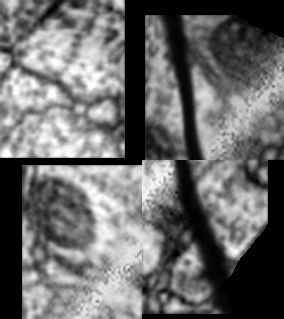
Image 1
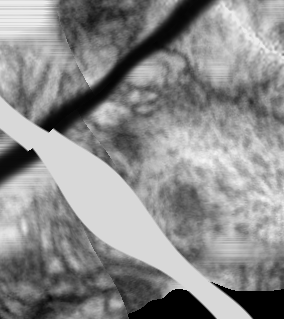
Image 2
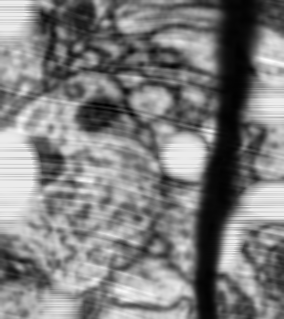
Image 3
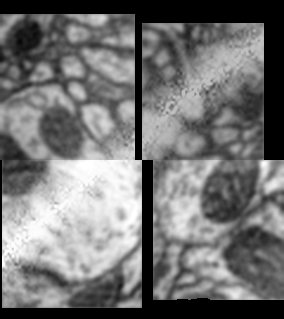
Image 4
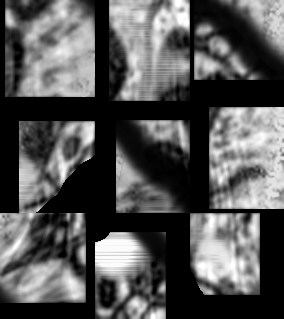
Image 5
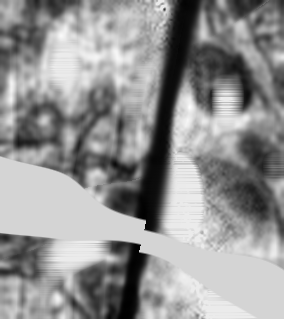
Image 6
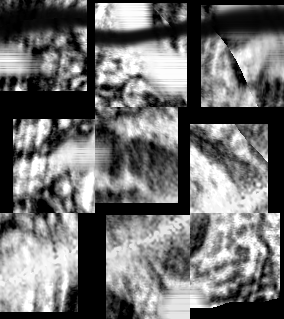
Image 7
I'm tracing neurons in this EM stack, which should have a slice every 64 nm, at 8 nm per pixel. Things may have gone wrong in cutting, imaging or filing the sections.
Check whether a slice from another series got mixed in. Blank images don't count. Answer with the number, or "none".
none

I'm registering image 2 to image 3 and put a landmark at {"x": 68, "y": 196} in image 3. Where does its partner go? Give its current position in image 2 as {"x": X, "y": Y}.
{"x": 223, "y": 178}

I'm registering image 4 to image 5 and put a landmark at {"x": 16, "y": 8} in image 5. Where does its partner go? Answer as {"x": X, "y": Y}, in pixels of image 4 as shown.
{"x": 47, "y": 141}

